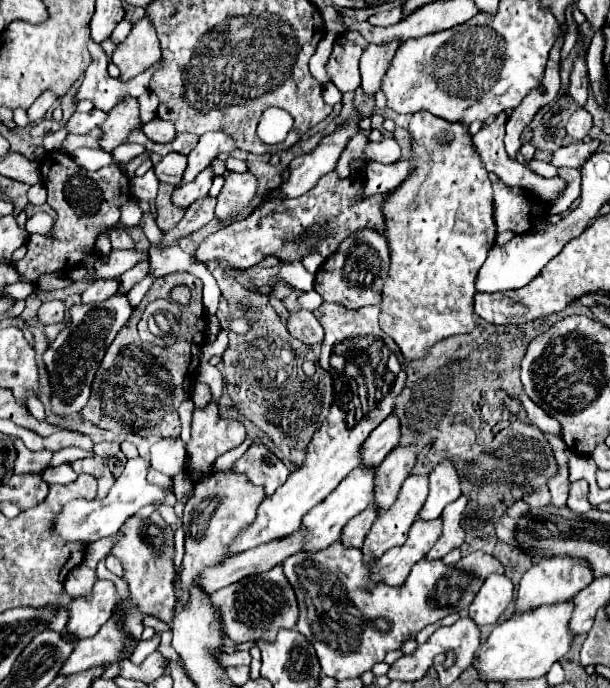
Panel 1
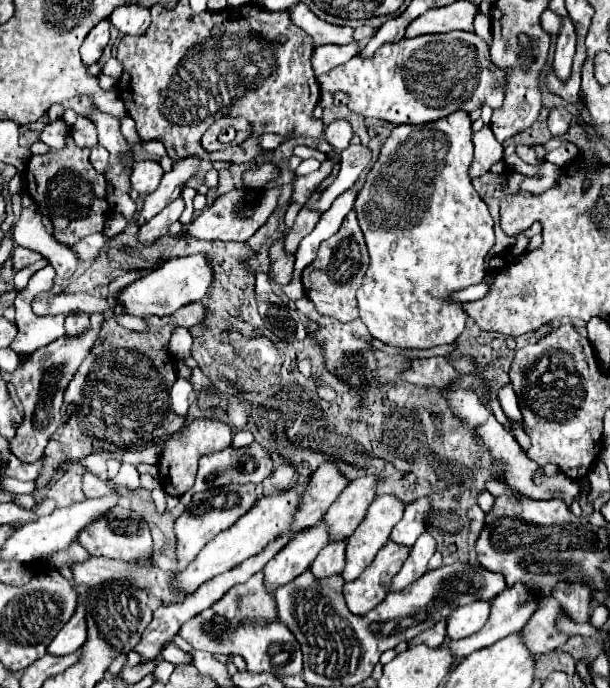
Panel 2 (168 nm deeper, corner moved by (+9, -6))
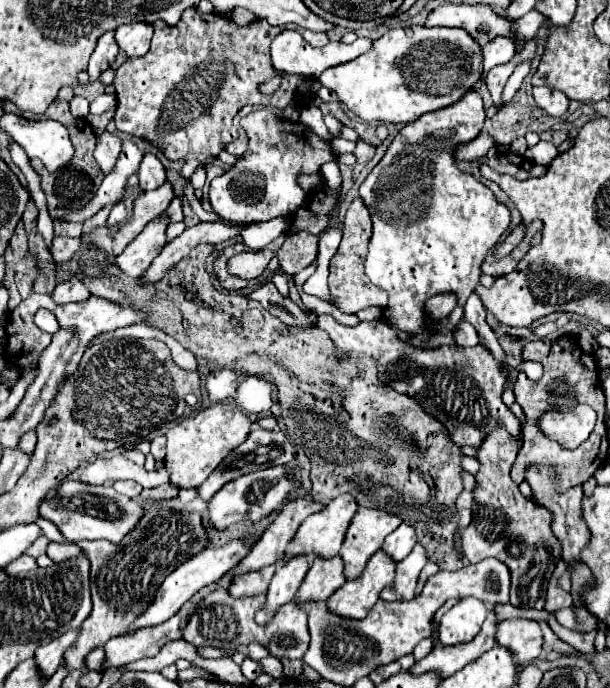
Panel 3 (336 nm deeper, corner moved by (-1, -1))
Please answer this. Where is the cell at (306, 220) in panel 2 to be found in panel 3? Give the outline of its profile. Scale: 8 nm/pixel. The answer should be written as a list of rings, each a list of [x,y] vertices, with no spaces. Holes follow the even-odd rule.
[[[294,229],[290,235],[286,235],[286,241],[276,255],[280,261],[280,269],[286,275],[296,275],[316,259],[318,237],[308,231]]]

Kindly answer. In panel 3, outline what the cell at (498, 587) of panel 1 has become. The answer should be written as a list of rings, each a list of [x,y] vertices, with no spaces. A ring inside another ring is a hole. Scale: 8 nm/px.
[[[476,597],[460,599],[440,621],[438,637],[444,645],[458,645],[470,641],[478,635],[484,619],[488,615],[488,605]]]

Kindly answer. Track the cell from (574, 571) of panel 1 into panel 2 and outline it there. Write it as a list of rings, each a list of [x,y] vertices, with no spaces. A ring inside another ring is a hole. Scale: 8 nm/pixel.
[[[514,584],[506,588],[498,598],[490,602],[490,618],[478,630],[476,634],[462,638],[462,640],[450,640],[448,650],[456,662],[456,658],[470,656],[472,652],[486,648],[508,634],[516,634],[522,630],[522,626],[528,622],[532,612],[536,610],[536,604],[532,602],[530,594],[522,584]]]

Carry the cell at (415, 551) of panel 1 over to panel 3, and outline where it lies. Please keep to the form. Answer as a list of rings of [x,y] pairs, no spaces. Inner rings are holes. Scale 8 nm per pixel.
[[[380,549],[372,555],[358,579],[346,581],[332,597],[328,597],[328,609],[332,609],[334,613],[342,613],[344,617],[364,619],[380,599],[380,591],[392,585],[396,565],[398,563]]]

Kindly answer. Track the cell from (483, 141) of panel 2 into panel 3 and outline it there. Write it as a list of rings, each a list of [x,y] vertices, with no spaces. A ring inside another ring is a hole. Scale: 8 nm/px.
[[[480,133],[480,137],[476,137],[474,141],[456,149],[456,159],[458,161],[476,161],[476,159],[486,157],[490,149],[498,149],[498,143],[494,141],[494,137],[490,133]]]

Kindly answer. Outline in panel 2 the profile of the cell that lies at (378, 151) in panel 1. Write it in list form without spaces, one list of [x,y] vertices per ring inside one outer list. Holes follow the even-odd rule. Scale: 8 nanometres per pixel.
[[[358,144],[358,146],[348,146],[348,148],[342,152],[338,178],[336,178],[326,190],[322,190],[320,198],[318,198],[314,204],[310,204],[310,210],[320,212],[320,214],[326,212],[326,210],[332,206],[334,198],[338,198],[342,192],[346,192],[346,190],[358,180],[360,172],[370,164],[370,158],[372,158],[372,154],[370,154],[370,150],[368,150],[368,146],[362,146],[362,144]]]

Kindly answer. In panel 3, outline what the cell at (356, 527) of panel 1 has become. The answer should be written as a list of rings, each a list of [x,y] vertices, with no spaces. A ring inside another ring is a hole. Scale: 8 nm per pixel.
[[[316,555],[312,561],[312,569],[308,571],[304,583],[296,593],[296,601],[304,605],[308,601],[328,599],[338,587],[342,587],[344,581],[344,561],[340,555],[330,559]]]

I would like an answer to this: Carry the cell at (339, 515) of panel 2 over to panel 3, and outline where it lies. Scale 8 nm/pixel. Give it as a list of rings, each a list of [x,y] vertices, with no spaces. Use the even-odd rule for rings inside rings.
[[[344,493],[330,501],[322,511],[310,515],[296,533],[296,541],[288,545],[288,557],[294,555],[322,555],[334,557],[340,553],[346,531],[360,509],[358,501]]]

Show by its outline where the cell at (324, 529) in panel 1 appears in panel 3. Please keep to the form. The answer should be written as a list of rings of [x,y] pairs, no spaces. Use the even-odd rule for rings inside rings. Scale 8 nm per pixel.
[[[296,555],[276,565],[276,573],[268,587],[270,593],[266,593],[266,609],[262,609],[260,615],[256,615],[258,623],[266,623],[280,605],[294,599],[294,593],[298,591],[308,573],[308,565],[310,565],[308,555]]]

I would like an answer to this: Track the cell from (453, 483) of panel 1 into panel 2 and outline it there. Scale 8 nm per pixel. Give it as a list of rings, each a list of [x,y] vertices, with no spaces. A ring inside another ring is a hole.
[[[420,498],[416,502],[408,504],[406,512],[404,512],[404,518],[392,530],[390,540],[394,544],[410,548],[416,542],[416,538],[424,532],[424,518],[426,518],[428,512],[430,512],[428,498]]]

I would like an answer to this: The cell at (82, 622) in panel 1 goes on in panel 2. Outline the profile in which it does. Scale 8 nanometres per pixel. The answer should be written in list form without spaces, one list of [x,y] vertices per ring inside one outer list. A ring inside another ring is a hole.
[[[78,606],[76,614],[50,642],[46,652],[52,656],[66,656],[76,652],[84,642],[86,642],[86,618],[84,618],[84,606]]]

